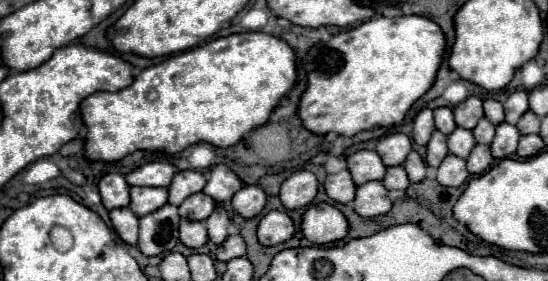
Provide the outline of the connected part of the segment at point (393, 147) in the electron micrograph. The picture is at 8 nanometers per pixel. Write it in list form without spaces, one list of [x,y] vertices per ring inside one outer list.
[[[390,134],[390,136],[380,138],[376,144],[376,152],[380,154],[386,166],[402,164],[410,150],[412,150],[412,142],[406,134]]]

